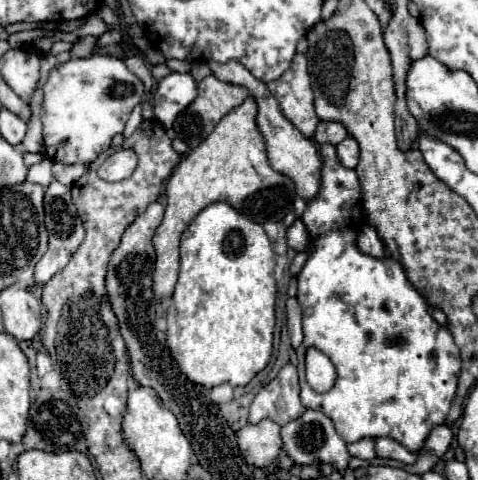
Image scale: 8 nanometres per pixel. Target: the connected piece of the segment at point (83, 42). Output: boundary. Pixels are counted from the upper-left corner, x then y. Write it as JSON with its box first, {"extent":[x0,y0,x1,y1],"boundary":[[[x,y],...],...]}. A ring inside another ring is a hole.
{"extent":[71,35,95,57],"boundary":[[[85,35],[85,37],[79,37],[73,45],[71,45],[71,55],[73,57],[89,57],[91,53],[95,51],[95,37],[91,35]]]}

